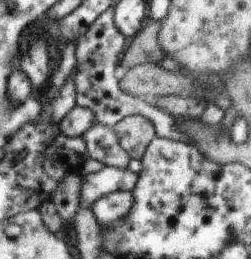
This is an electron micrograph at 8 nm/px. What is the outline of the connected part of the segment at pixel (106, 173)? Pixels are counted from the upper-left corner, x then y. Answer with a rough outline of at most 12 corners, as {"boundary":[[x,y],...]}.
{"boundary":[[104,166],[83,178],[80,207],[133,191],[139,173]]}

